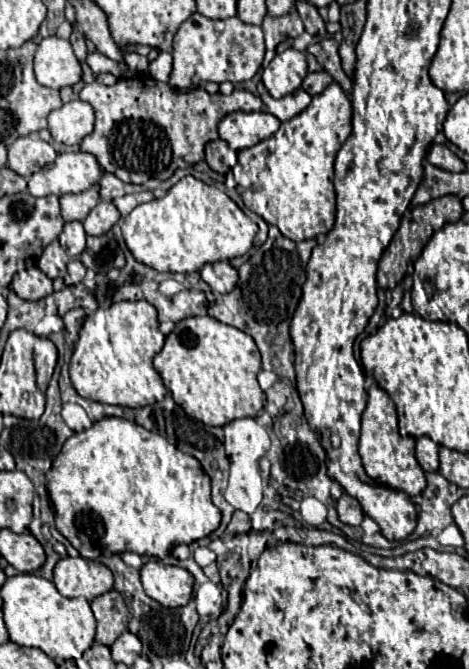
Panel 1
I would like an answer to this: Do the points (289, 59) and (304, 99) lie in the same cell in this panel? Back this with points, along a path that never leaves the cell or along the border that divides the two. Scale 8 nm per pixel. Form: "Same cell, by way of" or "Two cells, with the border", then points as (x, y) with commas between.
Two cells, with the border (261, 83), (277, 99), (283, 98), (301, 87)

